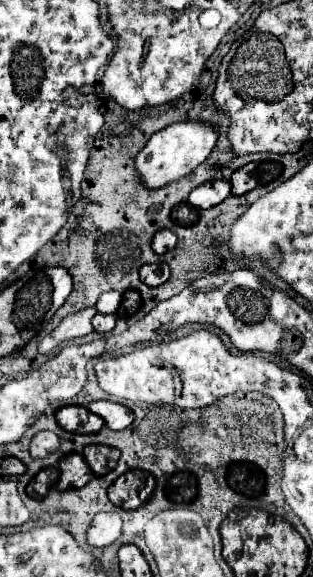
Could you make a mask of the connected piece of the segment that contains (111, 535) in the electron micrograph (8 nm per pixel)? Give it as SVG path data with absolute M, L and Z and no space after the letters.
M98 513L88 527L88 543L92 547L108 547L122 535L122 519L118 513Z

